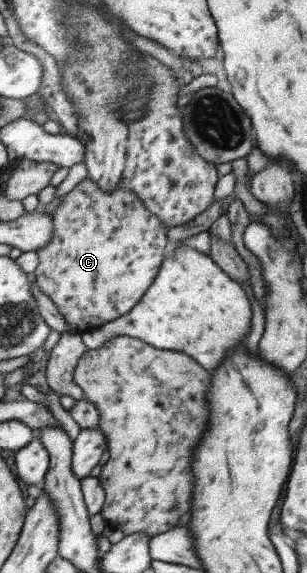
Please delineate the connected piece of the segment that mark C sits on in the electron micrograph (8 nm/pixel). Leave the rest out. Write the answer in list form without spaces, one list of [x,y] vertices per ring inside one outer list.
[[[86,176],[71,192],[63,196],[60,206],[54,210],[53,234],[44,248],[34,250],[38,265],[32,273],[39,291],[44,293],[66,319],[70,333],[99,327],[126,314],[144,294],[155,279],[170,245],[166,240],[168,227],[164,227],[131,194],[118,184],[117,190],[103,194]]]

